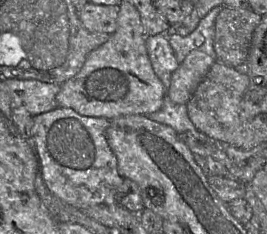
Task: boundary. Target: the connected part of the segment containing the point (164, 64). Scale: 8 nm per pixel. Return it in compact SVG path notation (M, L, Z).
M166 34L146 36L146 50L155 74L167 90L170 86L173 72L180 65L170 46L168 36Z

